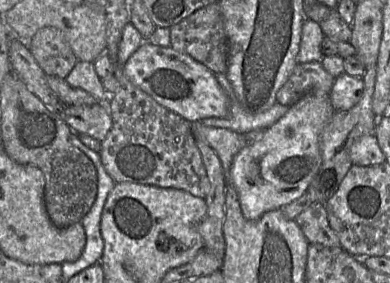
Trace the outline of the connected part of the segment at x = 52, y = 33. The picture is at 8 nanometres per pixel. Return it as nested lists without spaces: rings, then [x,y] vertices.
[[[55,27],[39,29],[28,48],[46,75],[65,79],[78,61],[63,33]]]

